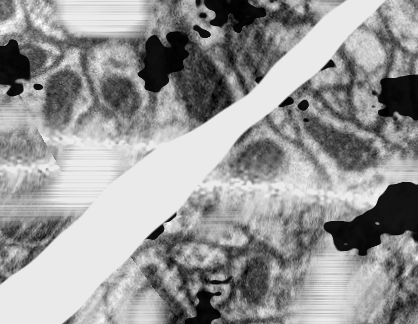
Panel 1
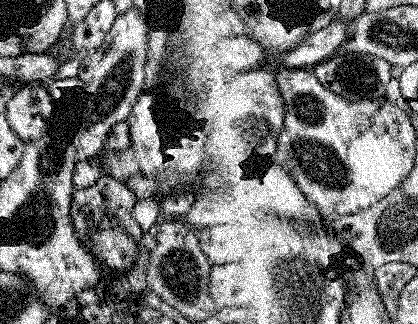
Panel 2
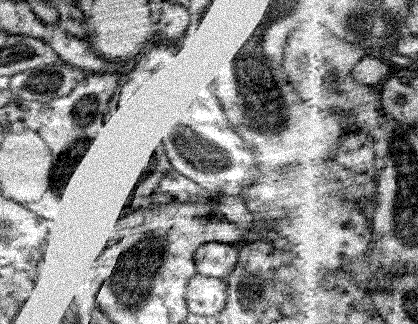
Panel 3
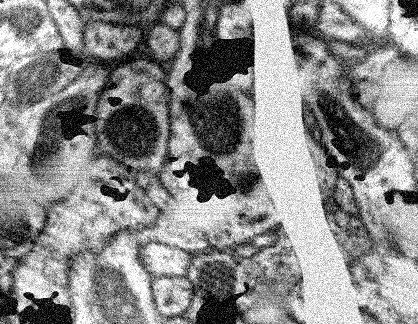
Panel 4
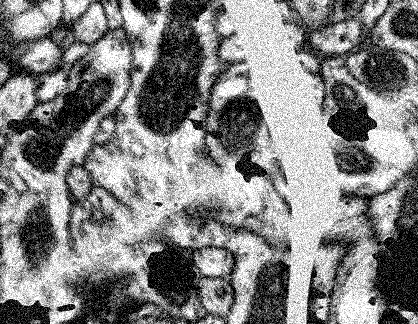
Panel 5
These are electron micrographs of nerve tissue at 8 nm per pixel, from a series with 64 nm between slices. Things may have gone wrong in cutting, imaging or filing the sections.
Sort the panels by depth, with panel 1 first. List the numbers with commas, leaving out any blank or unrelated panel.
1, 4, 5, 2, 3

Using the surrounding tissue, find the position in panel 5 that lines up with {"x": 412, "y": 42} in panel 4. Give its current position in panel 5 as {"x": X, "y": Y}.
{"x": 37, "y": 31}

